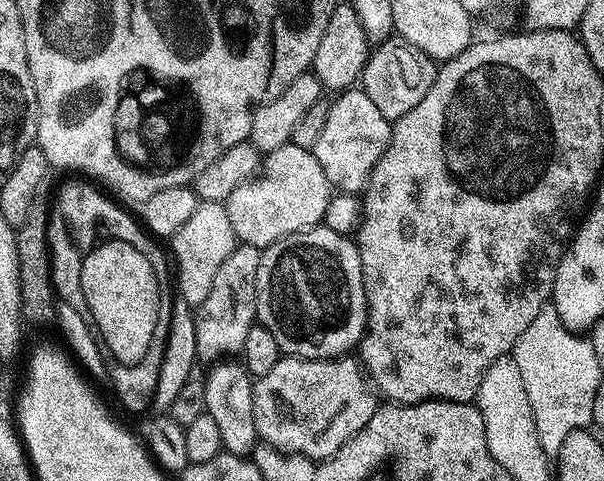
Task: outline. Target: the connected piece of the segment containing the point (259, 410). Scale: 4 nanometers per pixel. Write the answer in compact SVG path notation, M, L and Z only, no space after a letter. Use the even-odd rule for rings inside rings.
M285 355L267 375L256 378L253 406L258 438L286 455L298 453L310 459L335 455L379 407L378 398L369 394L371 385L362 366L351 358L346 355L328 361L312 361Z

